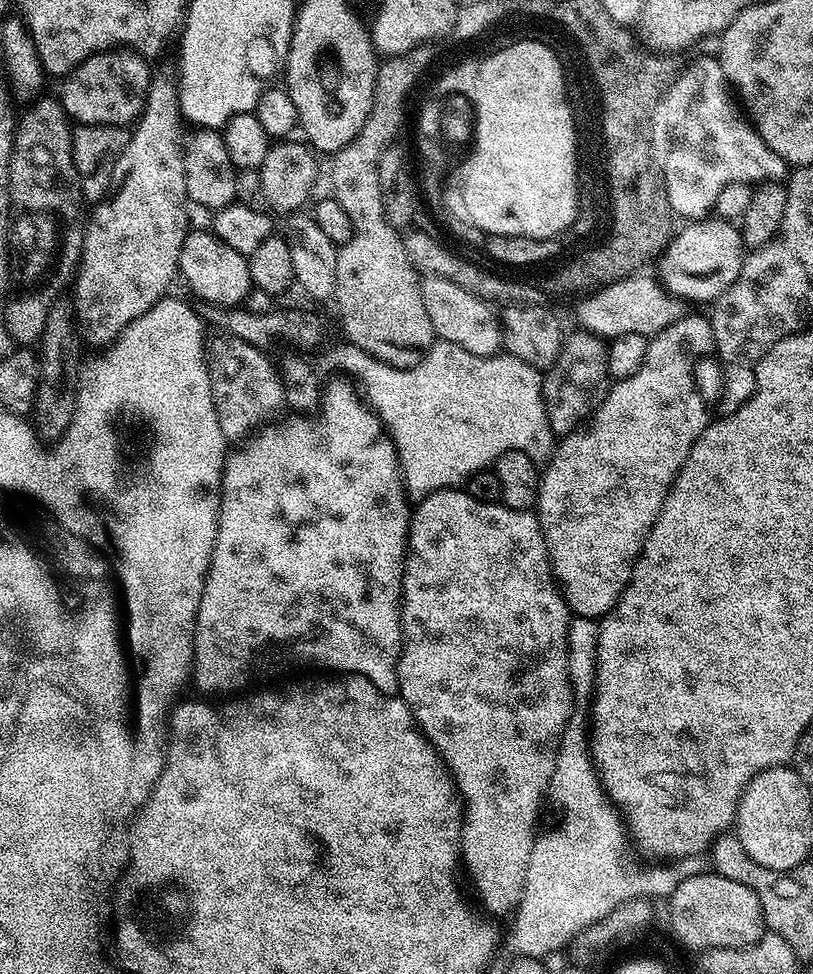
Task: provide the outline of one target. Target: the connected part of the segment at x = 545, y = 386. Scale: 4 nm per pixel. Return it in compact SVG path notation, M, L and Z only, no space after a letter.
M576 330L561 343L556 363L543 373L540 385L553 437L563 438L579 428L606 398L609 387L608 344L595 332Z

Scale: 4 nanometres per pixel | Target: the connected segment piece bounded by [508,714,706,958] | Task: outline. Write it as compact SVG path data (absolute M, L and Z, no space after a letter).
M573 714L568 719L568 723L564 725L564 733L560 735L550 796L551 799L552 796L556 799L556 804L560 807L560 825L550 829L545 836L544 833L537 835L530 854L530 862L526 866L526 882L520 903L514 909L516 921L512 924L512 937L508 940L509 946L514 950L512 952L519 956L547 958L546 956L551 952L568 946L580 930L605 917L616 906L640 897L671 897L672 892L678 886L682 886L682 882L686 882L686 878L699 876L705 871L706 860L703 855L684 856L681 860L668 862L663 866L652 866L656 868L648 868L645 872L631 872L628 869L628 864L624 861L626 832L622 825L622 818L600 784L596 766L592 763L590 732L586 727L585 717L583 720L580 714Z

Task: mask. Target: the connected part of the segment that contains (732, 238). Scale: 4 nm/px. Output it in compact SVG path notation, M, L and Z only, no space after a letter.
M701 218L695 222L685 223L683 226L685 228L681 232L679 229L672 236L668 247L664 249L659 257L659 279L669 292L685 301L708 300L707 302L715 302L732 285L734 278L738 278L738 274L744 265L746 249L744 239L740 237L739 227L733 221L721 220L719 218Z

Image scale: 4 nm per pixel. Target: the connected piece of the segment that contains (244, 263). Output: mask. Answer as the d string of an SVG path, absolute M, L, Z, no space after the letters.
M211 230L189 231L182 246L179 275L182 280L184 276L185 282L192 287L192 292L198 296L196 298L199 301L220 304L224 308L243 305L247 301L248 291L254 287L248 269L248 257L238 254L238 250L219 240Z

